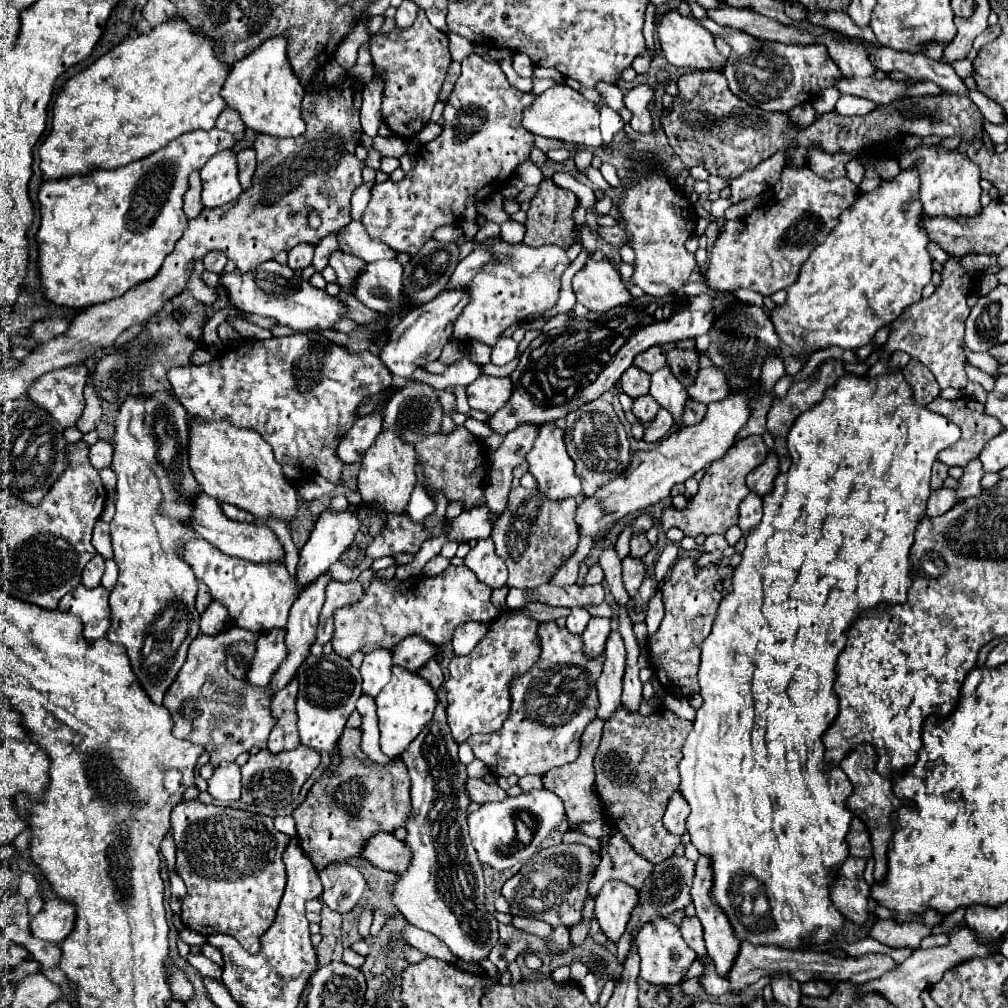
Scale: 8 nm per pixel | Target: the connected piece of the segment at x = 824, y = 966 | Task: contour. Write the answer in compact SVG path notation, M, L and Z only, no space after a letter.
M741 941L739 955L735 957L735 961L733 961L733 965L731 965L731 969L725 977L717 973L715 963L709 957L697 957L697 961L703 965L703 973L699 977L699 983L701 983L703 991L707 995L713 995L713 997L719 997L719 995L729 993L729 991L743 991L745 987L757 983L759 977L769 977L773 973L789 973L799 983L805 983L805 981L811 981L811 979L861 983L861 981L881 977L881 973L887 973L895 965L895 961L889 955L881 955L881 953L873 953L873 955L869 953L869 955L861 955L861 957L839 959L839 957L833 957L829 953L787 949L787 947L779 947L779 945L751 945L749 941Z

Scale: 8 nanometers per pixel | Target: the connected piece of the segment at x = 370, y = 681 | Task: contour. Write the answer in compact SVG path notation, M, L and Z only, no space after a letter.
M377 649L377 653L365 655L359 671L363 677L363 693L377 697L391 679L391 651Z

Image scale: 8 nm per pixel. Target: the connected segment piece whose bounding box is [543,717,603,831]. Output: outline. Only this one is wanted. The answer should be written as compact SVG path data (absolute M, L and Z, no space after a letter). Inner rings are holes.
M595 717L587 725L587 729L583 731L583 735L581 735L581 753L579 753L579 757L573 763L563 765L559 769L551 769L549 773L543 775L543 787L547 791L553 791L557 797L563 799L571 831L579 829L581 823L589 823L589 821L595 821L595 819L601 817L601 813L599 813L599 801L597 801L597 795L595 795L595 789L593 789L593 777L595 777L593 757L595 757L601 733L603 733L603 723L601 723L601 719Z

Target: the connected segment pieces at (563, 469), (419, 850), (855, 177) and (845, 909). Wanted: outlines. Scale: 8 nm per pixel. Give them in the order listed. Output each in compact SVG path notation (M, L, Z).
M555 423L541 425L539 435L537 435L531 451L527 453L527 463L529 463L529 473L537 479L539 491L545 493L549 499L561 501L561 499L577 497L581 493L581 481L575 475L575 471L573 471L573 459L569 457L567 449L565 449L563 431L559 427L555 427Z
M437 701L435 715L425 725L425 729L417 735L417 739L401 753L403 763L407 765L409 779L411 779L411 811L405 821L407 835L403 843L411 851L409 867L399 873L393 889L391 889L391 901L397 907L397 911L415 927L433 933L437 939L441 939L455 957L463 961L479 963L481 959L487 959L491 947L499 939L497 921L495 917L485 909L485 881L483 881L483 869L477 861L475 849L469 841L467 833L467 805L471 803L465 795L465 765L457 757L457 743L451 737L451 729L447 725L445 715L445 703Z
M853 159L853 161L847 165L847 177L849 177L855 185L859 185L859 183L861 183L863 173L865 173L865 169L861 167L861 163L859 163L857 159Z
M847 857L845 863L837 867L835 883L829 887L829 897L833 905L859 927L869 921L869 885L863 879L863 869L865 859Z

